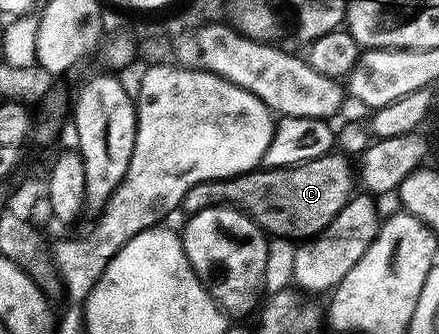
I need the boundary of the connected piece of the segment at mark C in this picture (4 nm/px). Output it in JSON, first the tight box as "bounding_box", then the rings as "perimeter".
{"bounding_box":[179,152,357,240],"perimeter":[[[330,152],[297,166],[258,168],[233,178],[204,181],[187,190],[179,208],[188,216],[204,208],[232,205],[248,214],[270,237],[308,240],[324,231],[353,196],[357,176],[349,161],[344,153]]]}

